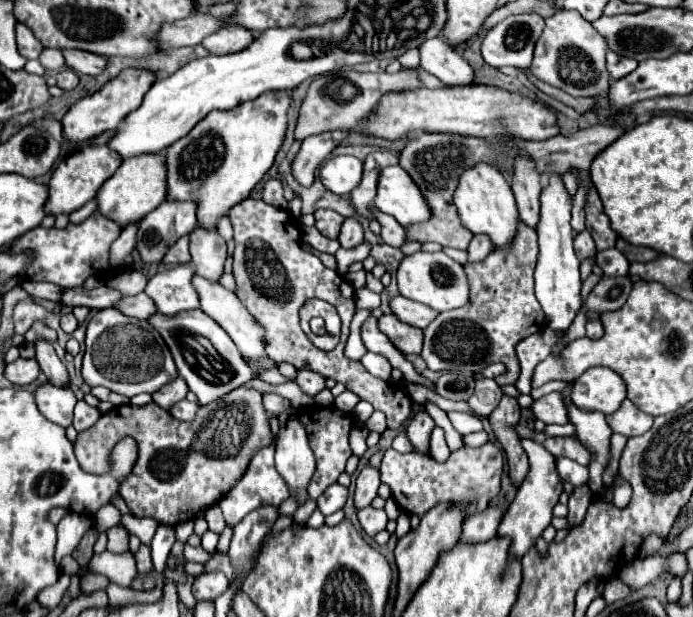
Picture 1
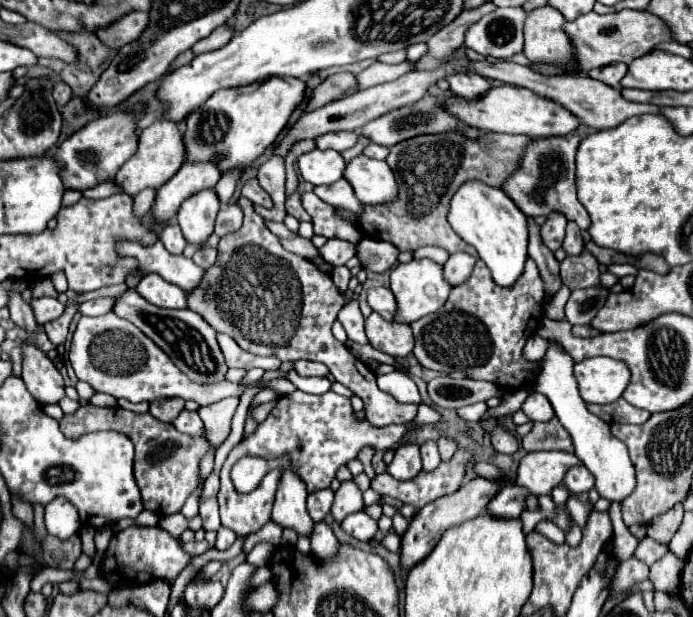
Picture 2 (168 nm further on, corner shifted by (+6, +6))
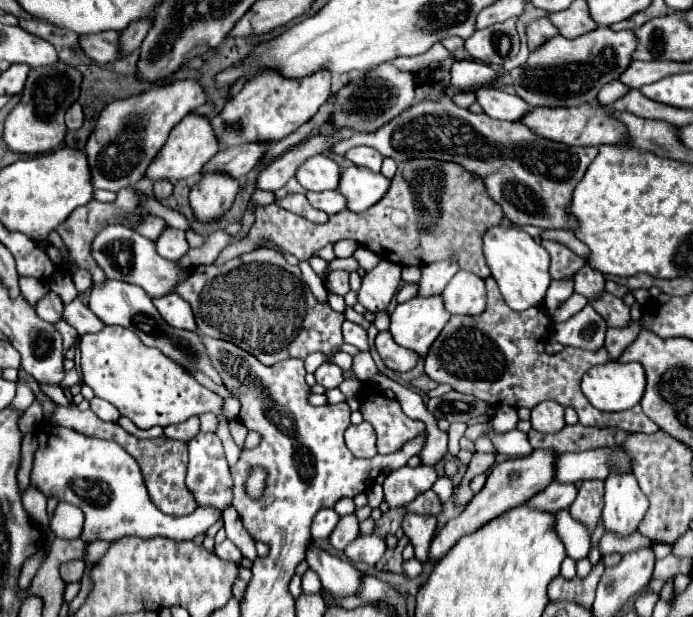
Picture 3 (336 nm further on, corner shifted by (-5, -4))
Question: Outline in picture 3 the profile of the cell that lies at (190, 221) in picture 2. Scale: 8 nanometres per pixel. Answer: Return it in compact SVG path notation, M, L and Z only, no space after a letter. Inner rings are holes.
M203 173L189 191L189 201L197 219L201 223L219 219L231 207L237 189L239 181L227 173Z

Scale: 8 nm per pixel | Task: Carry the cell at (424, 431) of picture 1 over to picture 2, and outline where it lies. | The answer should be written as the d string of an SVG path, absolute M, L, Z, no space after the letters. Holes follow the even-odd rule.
M408 441L408 445L400 445L400 449L396 449L394 461L386 467L388 473L396 479L412 479L414 475L420 473L422 469L422 461L420 461L420 445L414 441Z

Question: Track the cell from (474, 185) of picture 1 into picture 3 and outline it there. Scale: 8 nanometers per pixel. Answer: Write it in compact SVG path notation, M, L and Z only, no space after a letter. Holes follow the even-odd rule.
M505 225L489 227L483 235L483 253L487 257L491 275L499 283L505 303L513 311L525 311L543 303L547 287L551 283L549 255L539 243L535 243L533 237L517 229L507 229Z

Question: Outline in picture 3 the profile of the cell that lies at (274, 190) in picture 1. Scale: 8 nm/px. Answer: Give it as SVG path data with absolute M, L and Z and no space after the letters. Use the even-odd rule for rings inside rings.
M411 159L411 161L403 161L397 167L395 177L391 179L391 187L387 191L387 195L375 203L375 207L369 207L363 213L353 213L353 211L339 211L339 215L331 215L327 223L323 225L315 225L295 213L289 213L281 207L277 207L275 203L267 205L267 207L257 207L255 209L255 223L251 227L251 233L247 235L247 239L233 243L229 247L225 247L219 255L219 259L215 263L225 263L237 255L243 255L241 245L263 245L263 243L271 243L277 245L279 249L295 255L299 261L303 259L311 259L315 251L319 251L321 247L325 247L327 243L335 243L339 239L353 239L357 241L361 247L373 251L375 255L379 255L381 259L387 259L391 263L399 263L401 267L405 265L427 265L433 261L441 261L447 257L455 257L461 265L461 269L471 271L475 275L479 275L481 279L487 279L489 267L485 263L485 255L481 249L481 237L485 233L487 227L491 225L499 225L503 221L503 211L501 207L487 195L485 185L479 177L469 175L467 171L463 171L459 165L455 163L443 163L443 161L435 161L435 159Z

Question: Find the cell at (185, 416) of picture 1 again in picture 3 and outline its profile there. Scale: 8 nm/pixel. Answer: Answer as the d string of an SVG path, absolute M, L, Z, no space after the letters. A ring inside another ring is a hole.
M199 433L189 443L189 467L187 467L187 489L191 491L197 507L215 507L217 511L225 511L233 501L231 491L231 473L223 453L221 439L215 433Z

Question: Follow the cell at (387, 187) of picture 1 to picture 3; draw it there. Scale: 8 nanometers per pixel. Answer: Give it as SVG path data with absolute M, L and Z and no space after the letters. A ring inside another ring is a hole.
M351 165L347 169L341 169L337 191L347 199L347 209L359 213L375 205L387 193L389 183L391 181L381 173Z

